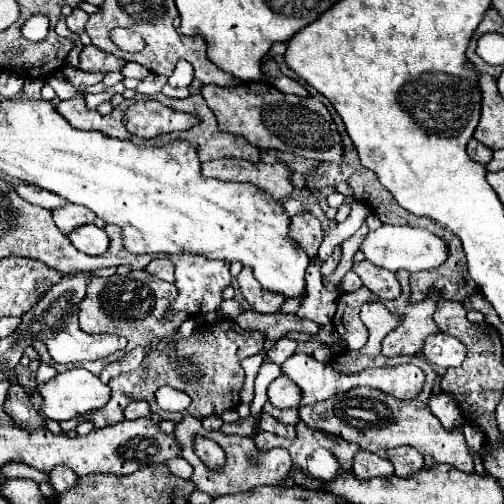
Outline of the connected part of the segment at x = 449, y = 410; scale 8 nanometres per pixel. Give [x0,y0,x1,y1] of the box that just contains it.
[428,393,464,429]

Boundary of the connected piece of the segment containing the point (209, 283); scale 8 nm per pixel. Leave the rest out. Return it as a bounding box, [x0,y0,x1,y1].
[168,255,230,321]

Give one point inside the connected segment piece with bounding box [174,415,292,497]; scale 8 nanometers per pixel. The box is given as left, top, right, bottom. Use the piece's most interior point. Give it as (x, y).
(246, 467)

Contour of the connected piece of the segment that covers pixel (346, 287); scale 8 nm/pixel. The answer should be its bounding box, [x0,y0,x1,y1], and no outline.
[340,271,362,291]

